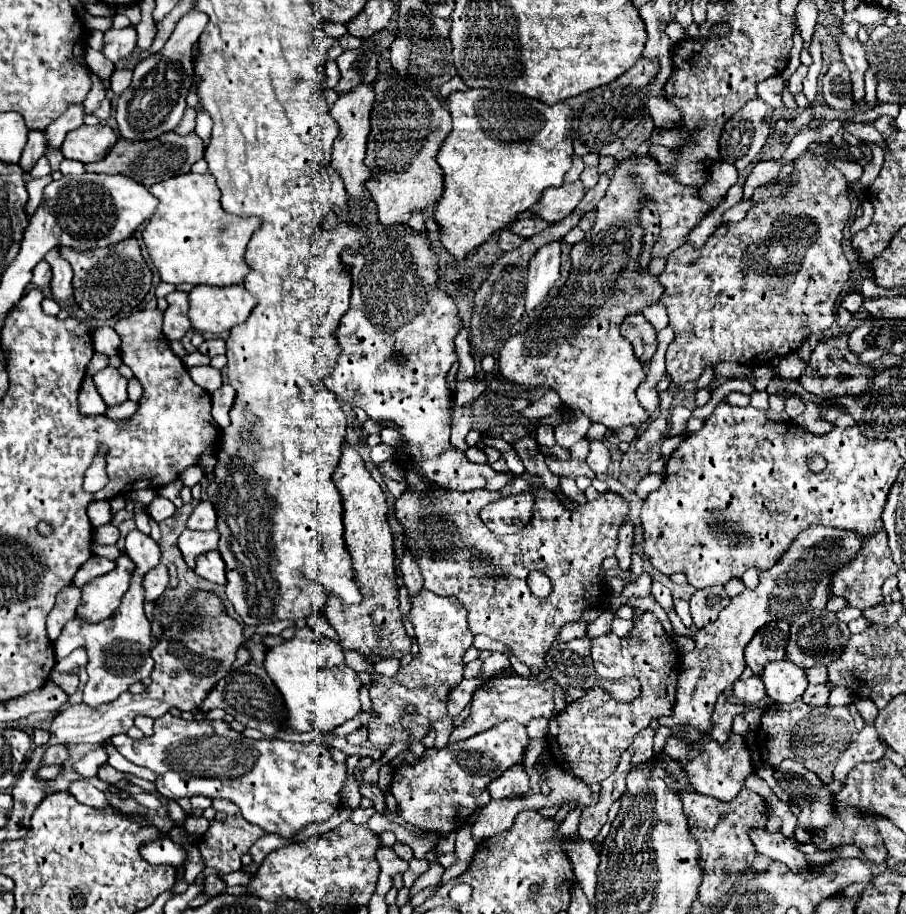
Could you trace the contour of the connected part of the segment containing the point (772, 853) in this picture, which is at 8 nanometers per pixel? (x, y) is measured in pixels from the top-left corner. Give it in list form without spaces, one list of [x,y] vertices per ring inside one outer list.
[[[758,829],[758,831],[750,831],[750,839],[756,845],[758,853],[784,863],[792,871],[810,867],[806,853],[800,851],[802,843],[798,843],[794,837],[784,837],[782,833],[768,833],[766,829]]]

